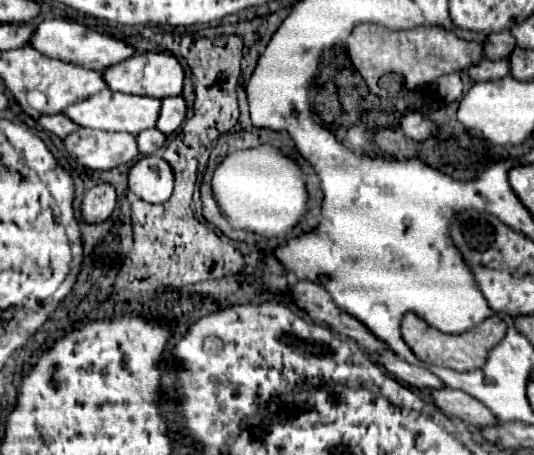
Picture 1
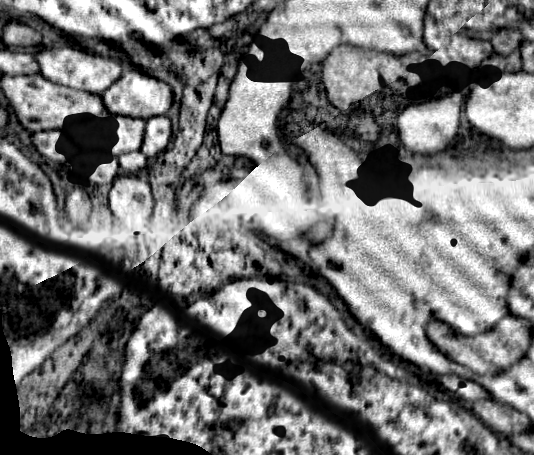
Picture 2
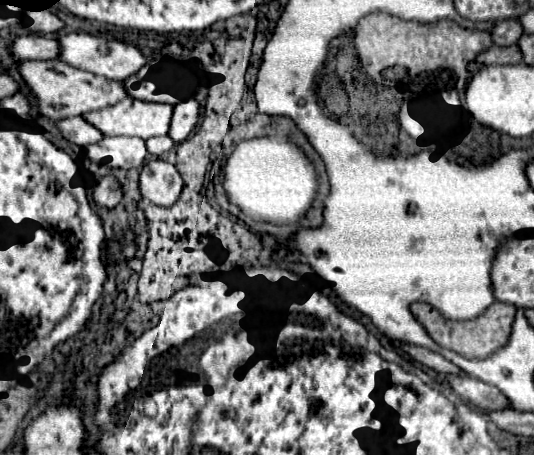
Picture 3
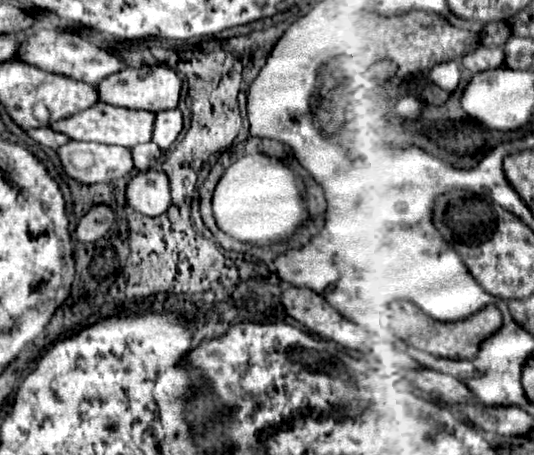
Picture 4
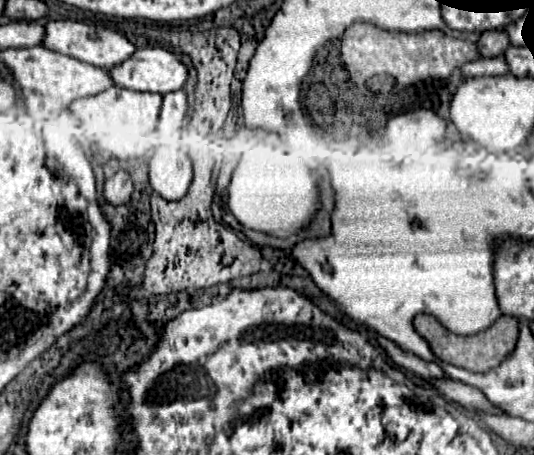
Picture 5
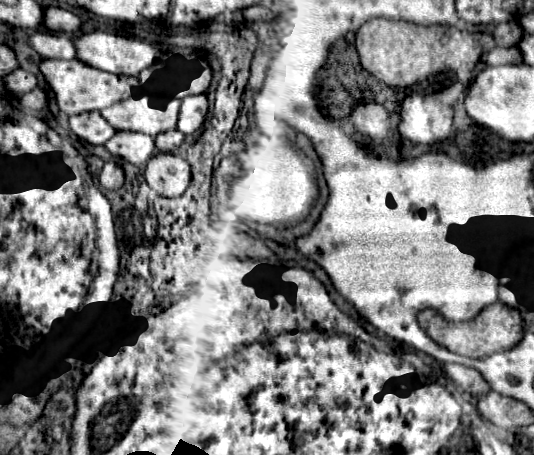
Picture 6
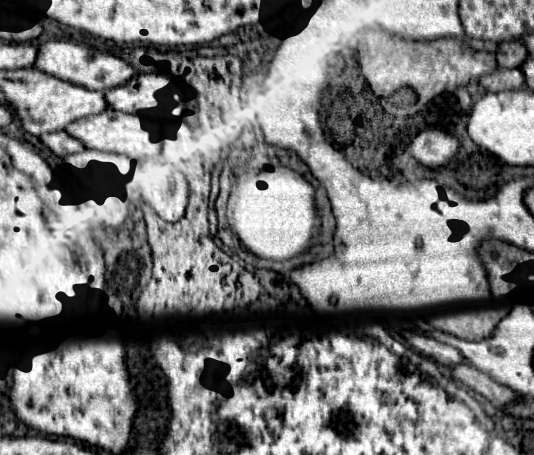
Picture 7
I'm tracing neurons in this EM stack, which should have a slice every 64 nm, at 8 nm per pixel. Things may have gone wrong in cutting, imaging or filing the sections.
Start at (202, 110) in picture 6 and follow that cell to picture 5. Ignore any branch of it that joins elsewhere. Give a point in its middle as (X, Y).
(173, 112)

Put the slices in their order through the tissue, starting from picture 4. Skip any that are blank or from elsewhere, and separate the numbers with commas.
4, 1, 7, 5, 3, 2, 6

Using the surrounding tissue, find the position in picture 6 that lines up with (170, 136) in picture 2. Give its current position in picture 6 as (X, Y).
(203, 116)

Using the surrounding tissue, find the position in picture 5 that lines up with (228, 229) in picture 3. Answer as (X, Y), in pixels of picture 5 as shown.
(235, 242)

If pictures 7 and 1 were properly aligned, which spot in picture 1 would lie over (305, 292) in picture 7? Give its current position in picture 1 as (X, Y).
(293, 265)

